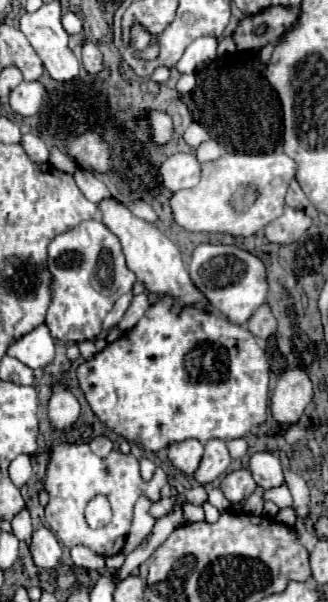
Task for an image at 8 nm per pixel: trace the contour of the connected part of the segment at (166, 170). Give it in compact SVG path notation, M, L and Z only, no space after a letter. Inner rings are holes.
M174 154L160 166L160 178L170 192L192 188L200 180L200 162L194 154Z

